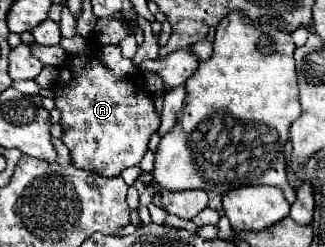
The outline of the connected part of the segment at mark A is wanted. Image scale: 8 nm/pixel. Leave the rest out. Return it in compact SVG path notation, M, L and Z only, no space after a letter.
M93 36L89 38L91 50L85 56L67 56L65 64L59 66L59 78L55 90L55 106L61 110L61 126L65 130L63 142L71 150L71 160L77 168L97 172L101 176L119 176L121 170L137 166L147 152L147 142L151 134L159 128L159 116L155 114L153 100L145 94L139 76L115 78L93 52Z

